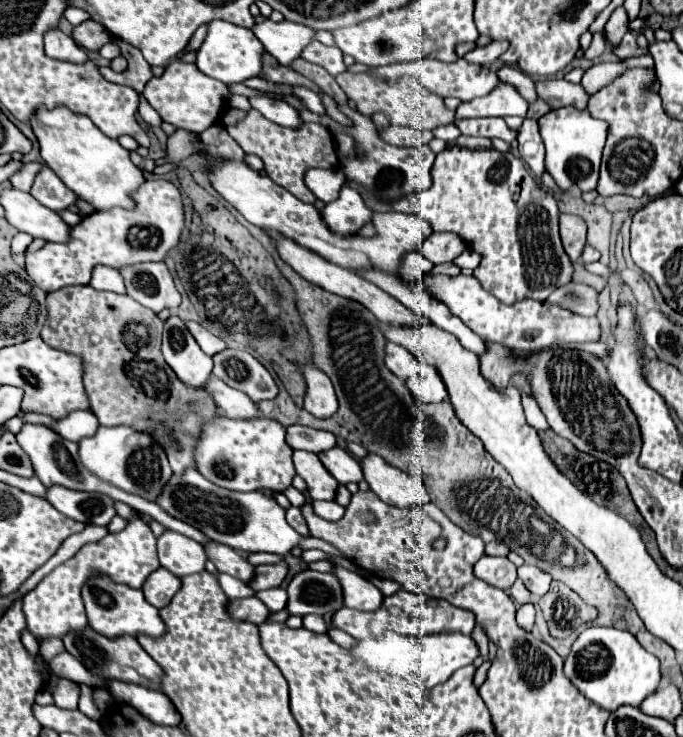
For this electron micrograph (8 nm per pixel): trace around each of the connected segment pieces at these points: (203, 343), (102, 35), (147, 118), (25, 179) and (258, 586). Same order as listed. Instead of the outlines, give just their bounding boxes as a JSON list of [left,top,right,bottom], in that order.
[[187,322,227,356],[73,20,111,50],[138,95,162,127],[9,162,45,192],[249,562,287,592]]

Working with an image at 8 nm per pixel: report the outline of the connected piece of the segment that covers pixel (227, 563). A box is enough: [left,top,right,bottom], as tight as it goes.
[205,540,253,582]

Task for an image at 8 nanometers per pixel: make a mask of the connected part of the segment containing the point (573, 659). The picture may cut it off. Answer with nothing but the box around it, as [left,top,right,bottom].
[563,626,659,710]

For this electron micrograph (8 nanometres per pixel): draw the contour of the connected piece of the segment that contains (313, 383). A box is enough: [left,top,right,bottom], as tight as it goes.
[303,366,339,418]

